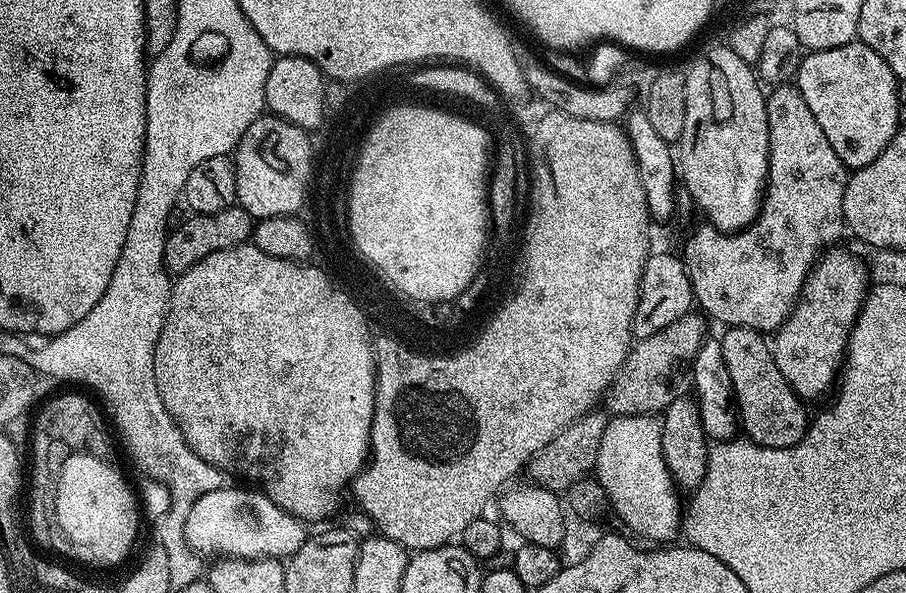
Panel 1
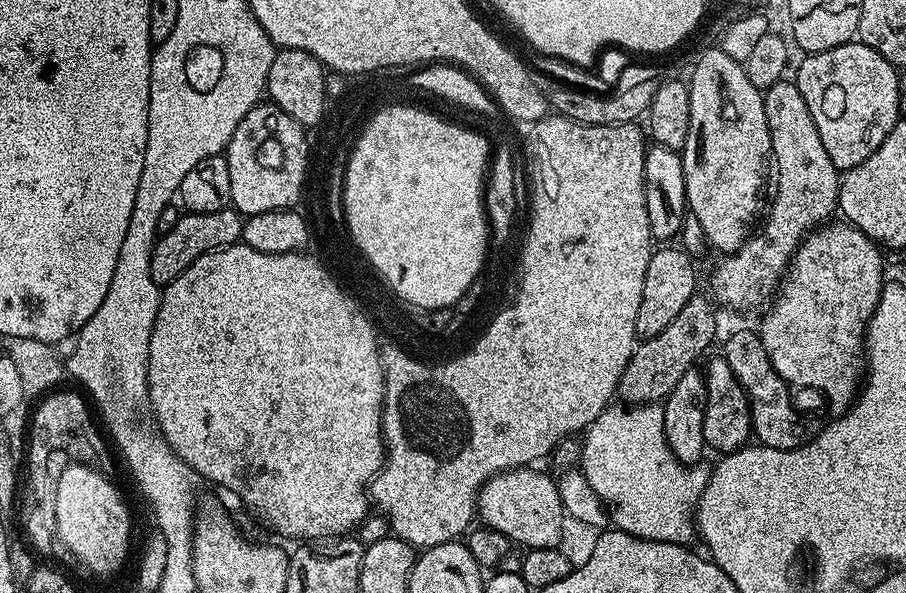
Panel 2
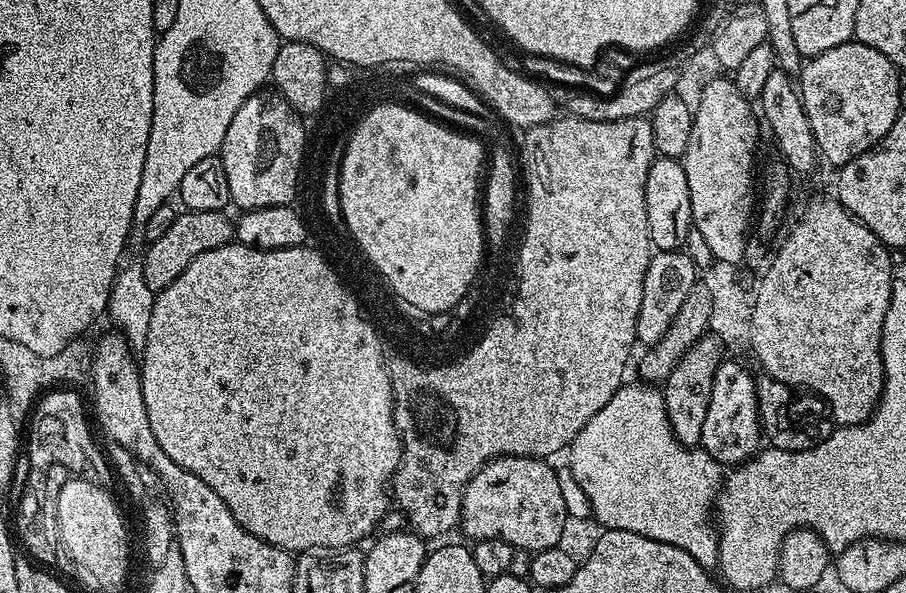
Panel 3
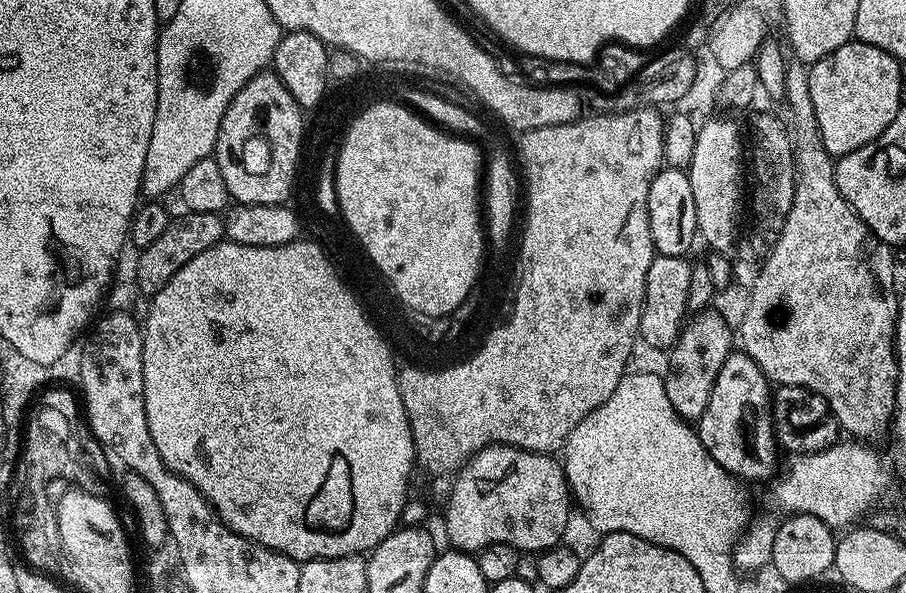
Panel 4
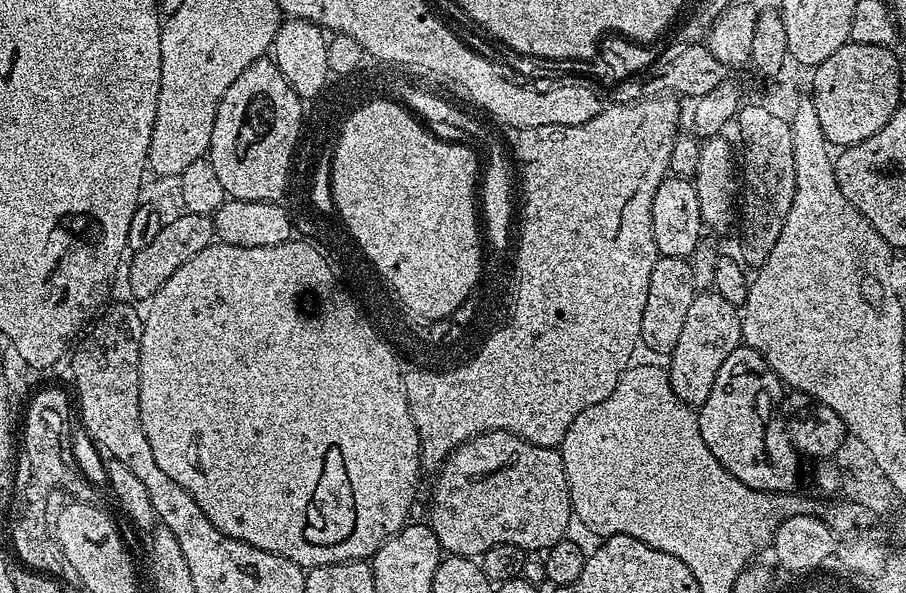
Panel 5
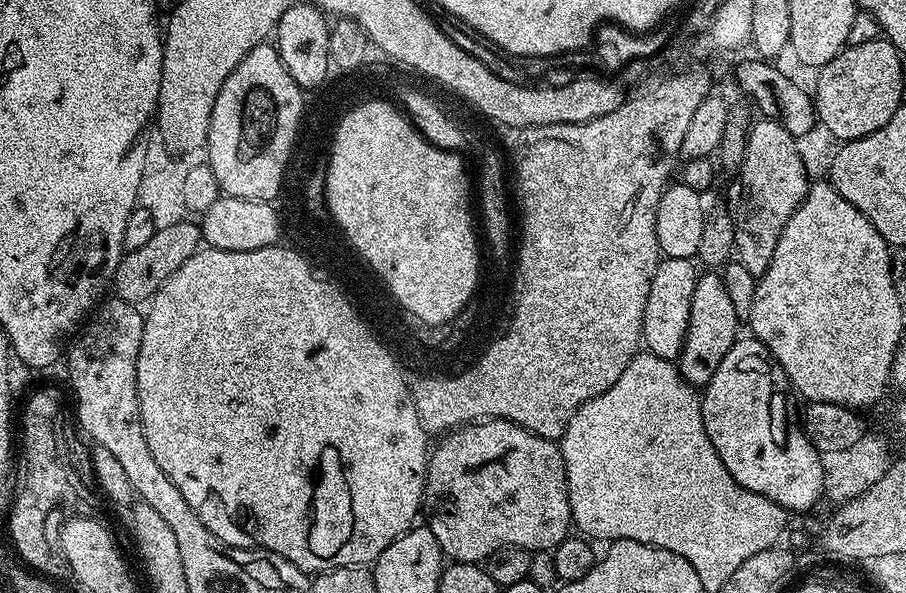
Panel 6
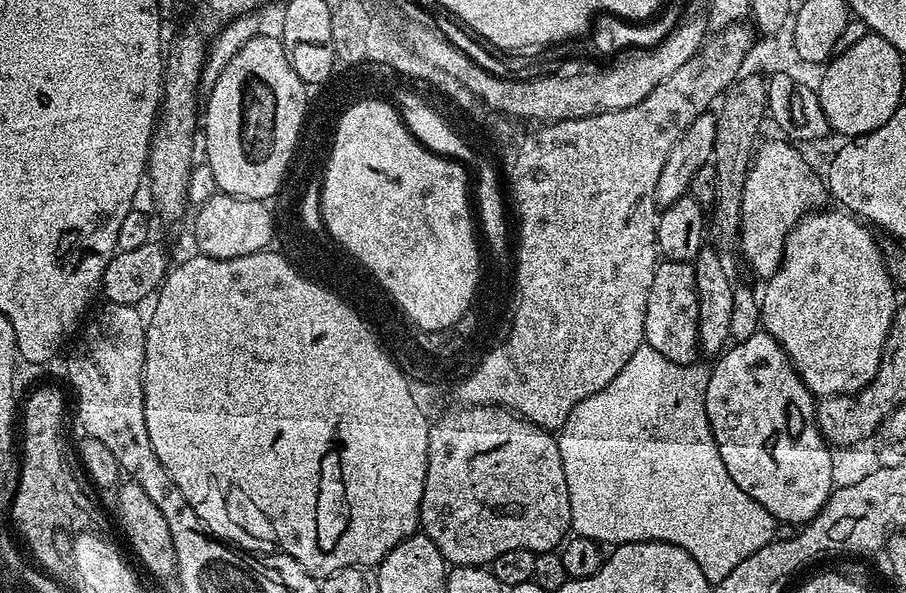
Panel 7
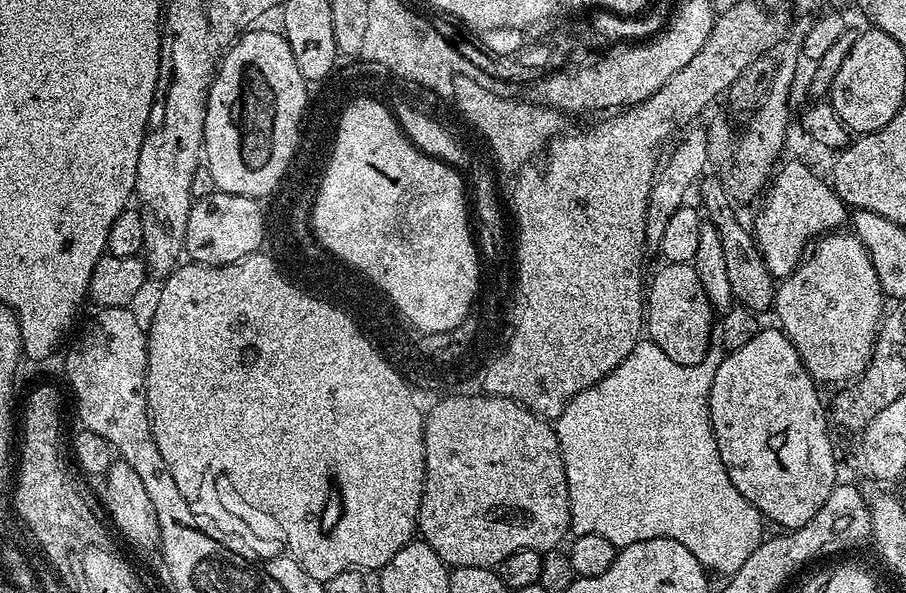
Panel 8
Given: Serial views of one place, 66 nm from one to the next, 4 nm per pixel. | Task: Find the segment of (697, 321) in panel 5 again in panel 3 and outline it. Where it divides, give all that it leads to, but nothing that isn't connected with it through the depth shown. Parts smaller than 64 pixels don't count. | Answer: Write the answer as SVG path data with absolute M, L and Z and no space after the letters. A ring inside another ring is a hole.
M709 334L690 349L674 366L674 370L663 381L662 391L666 402L666 414L678 442L685 446L699 445L702 438L702 422L706 422L706 409L710 407L710 390L714 390L714 374L722 363L721 341Z

